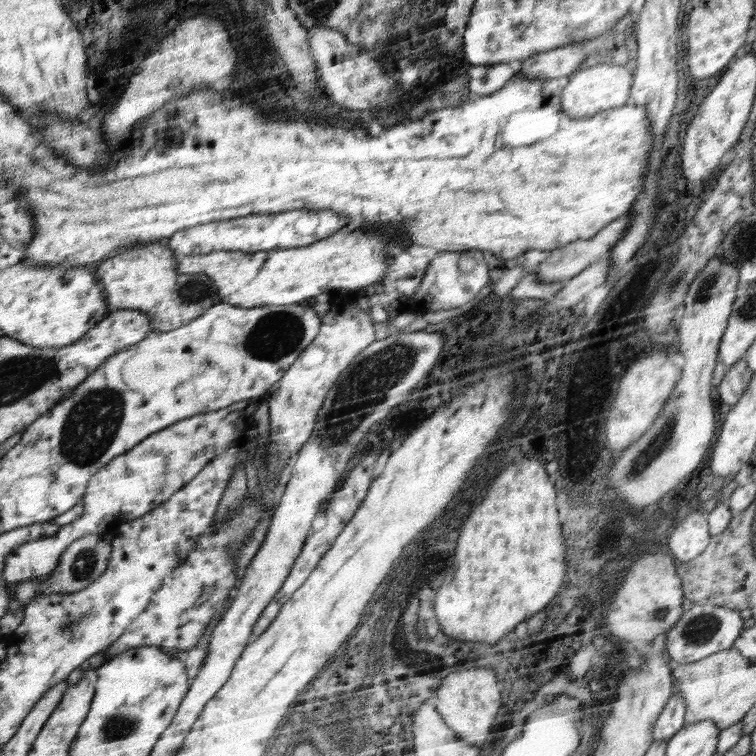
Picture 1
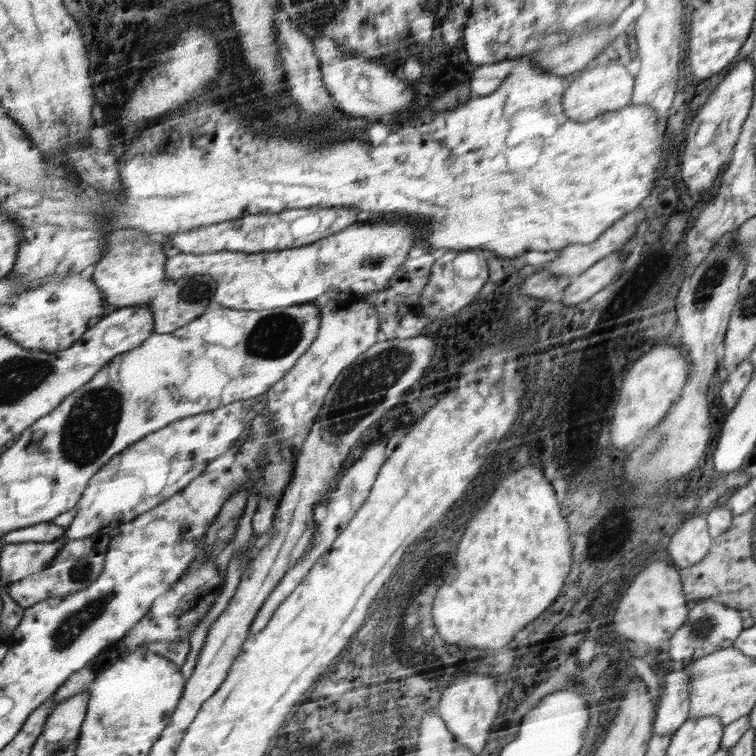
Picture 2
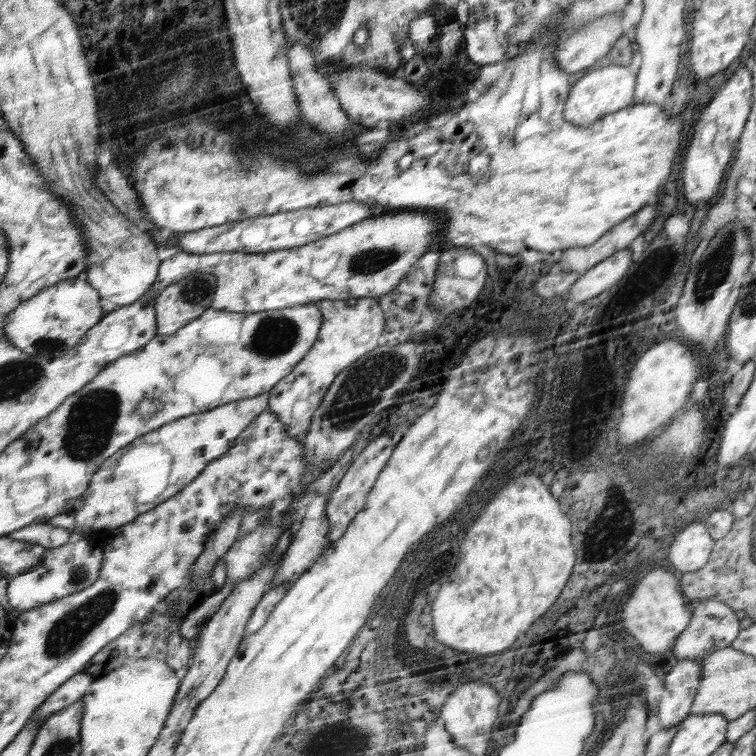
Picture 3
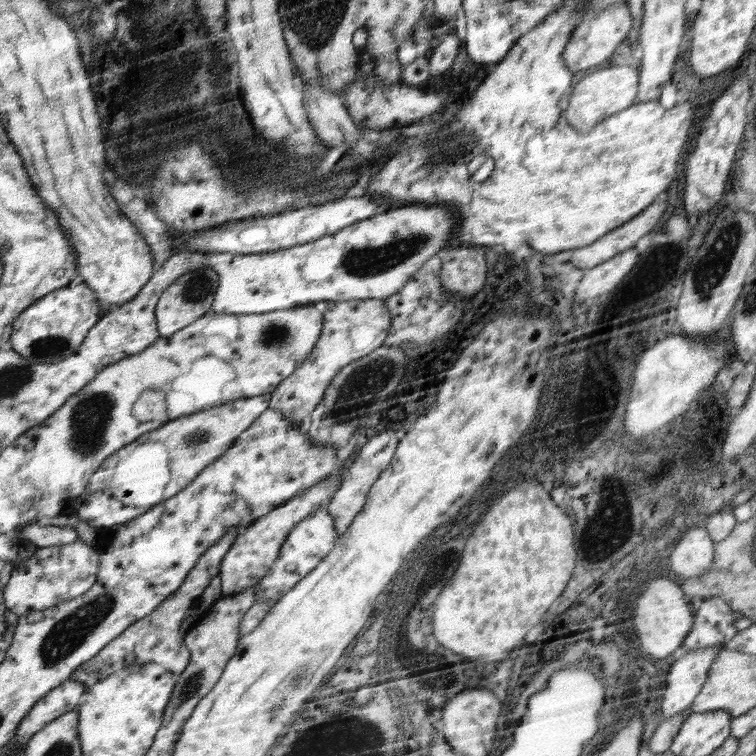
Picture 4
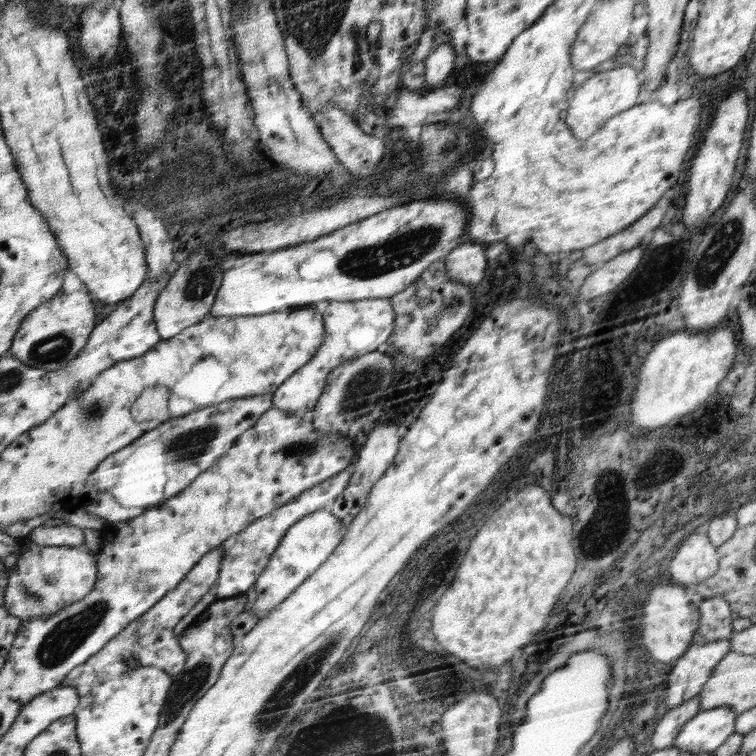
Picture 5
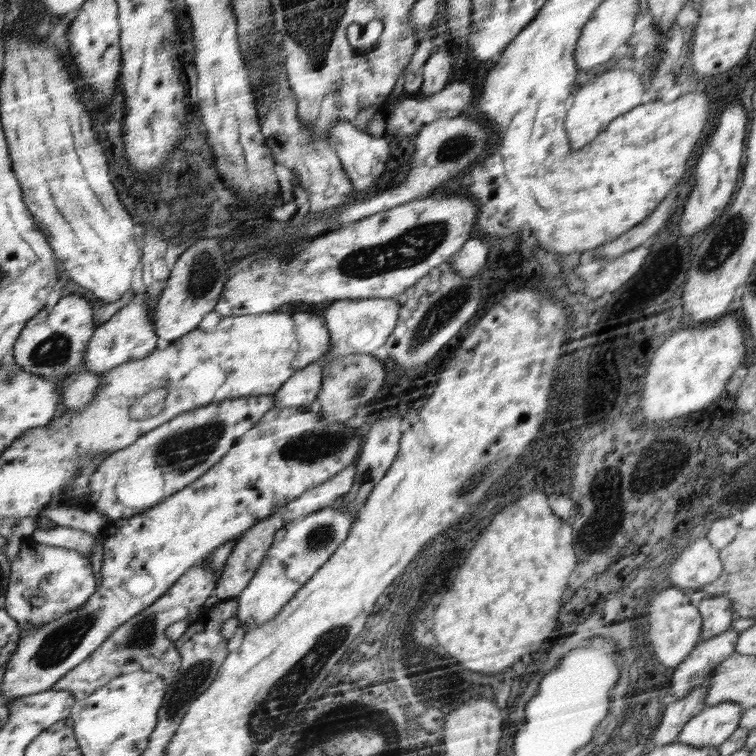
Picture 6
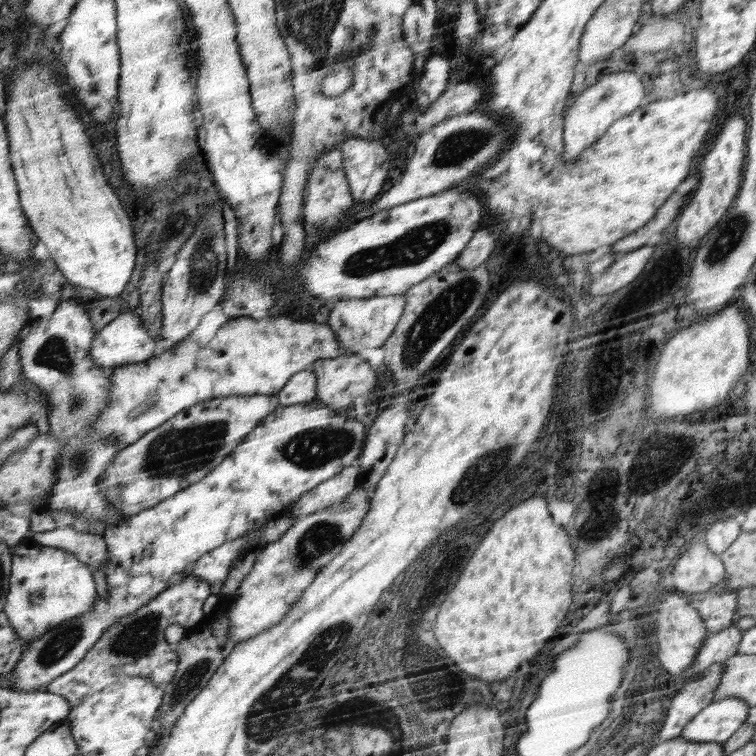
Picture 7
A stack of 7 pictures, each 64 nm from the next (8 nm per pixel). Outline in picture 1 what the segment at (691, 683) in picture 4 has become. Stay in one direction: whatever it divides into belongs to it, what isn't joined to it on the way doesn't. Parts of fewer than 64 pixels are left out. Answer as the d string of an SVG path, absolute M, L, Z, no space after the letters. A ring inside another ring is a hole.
M674 683L672 696L659 716L659 720L656 720L654 740L668 742L684 726L684 713L686 713L686 702L682 700L682 696L680 696L680 692L678 692L678 688Z

